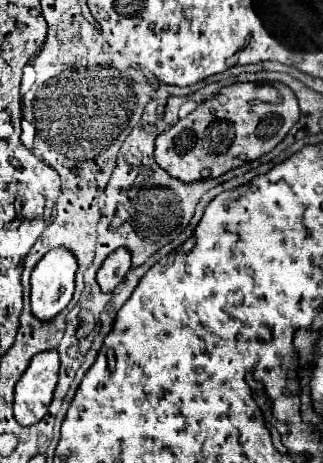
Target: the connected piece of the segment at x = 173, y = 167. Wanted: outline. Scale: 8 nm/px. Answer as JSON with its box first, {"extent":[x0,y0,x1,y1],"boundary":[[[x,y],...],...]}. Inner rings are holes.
{"extent":[155,83,299,183],"boundary":[[[235,83],[229,87],[223,87],[217,95],[211,99],[199,103],[199,107],[189,113],[185,119],[177,121],[171,129],[161,133],[155,141],[155,163],[165,169],[171,177],[193,183],[201,179],[215,179],[223,173],[237,169],[249,161],[257,161],[259,157],[271,153],[289,133],[289,129],[299,121],[299,109],[297,109],[297,97],[291,89],[285,89],[281,83]]]}

